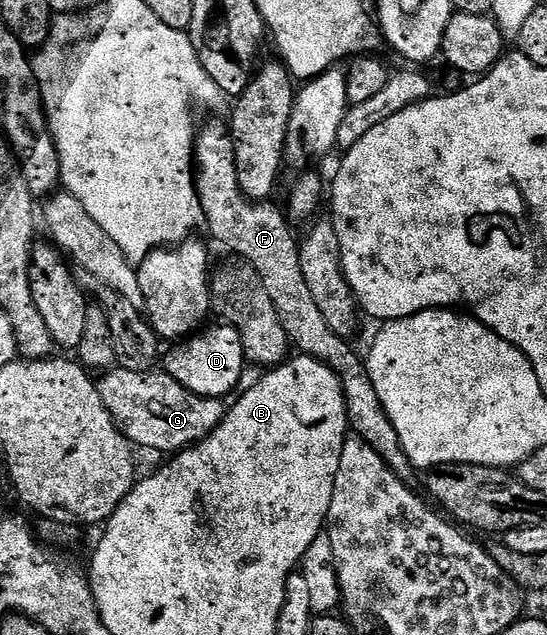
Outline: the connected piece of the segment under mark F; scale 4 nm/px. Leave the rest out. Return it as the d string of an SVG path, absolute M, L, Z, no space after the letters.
M220 121L209 129L201 128L196 134L194 146L194 180L196 194L200 200L203 224L208 225L212 237L221 241L228 249L237 253L237 258L254 266L270 295L270 303L278 311L281 323L288 332L288 340L296 345L301 354L313 357L339 375L344 385L344 398L348 408L348 423L351 432L361 441L365 441L378 456L400 476L401 481L411 482L414 466L406 451L400 445L398 431L386 415L374 391L374 383L368 378L365 362L355 353L353 346L345 338L337 335L322 319L310 287L306 287L306 275L302 275L300 247L297 234L292 234L288 226L289 218L279 213L267 200L253 200L240 190L238 167L236 166L236 144L232 141L229 126Z

